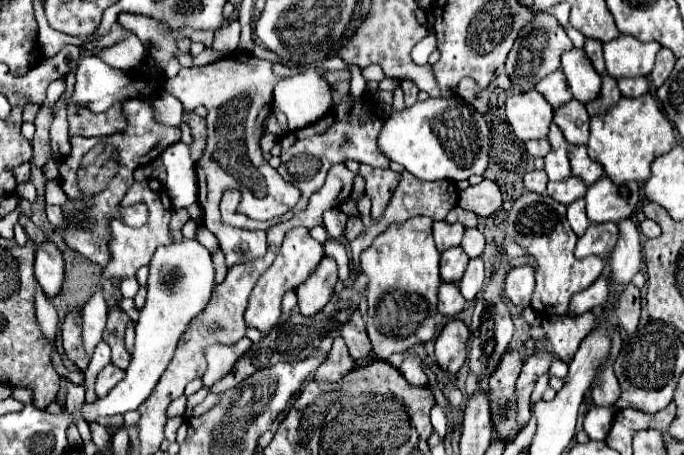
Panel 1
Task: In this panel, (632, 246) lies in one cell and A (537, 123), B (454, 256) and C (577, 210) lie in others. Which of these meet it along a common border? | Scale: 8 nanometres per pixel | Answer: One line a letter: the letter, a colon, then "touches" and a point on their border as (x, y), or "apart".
A: apart
B: apart
C: apart

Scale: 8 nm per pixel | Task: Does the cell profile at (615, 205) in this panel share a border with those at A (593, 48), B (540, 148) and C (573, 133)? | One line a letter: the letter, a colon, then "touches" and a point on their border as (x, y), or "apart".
A: apart
B: apart
C: apart

